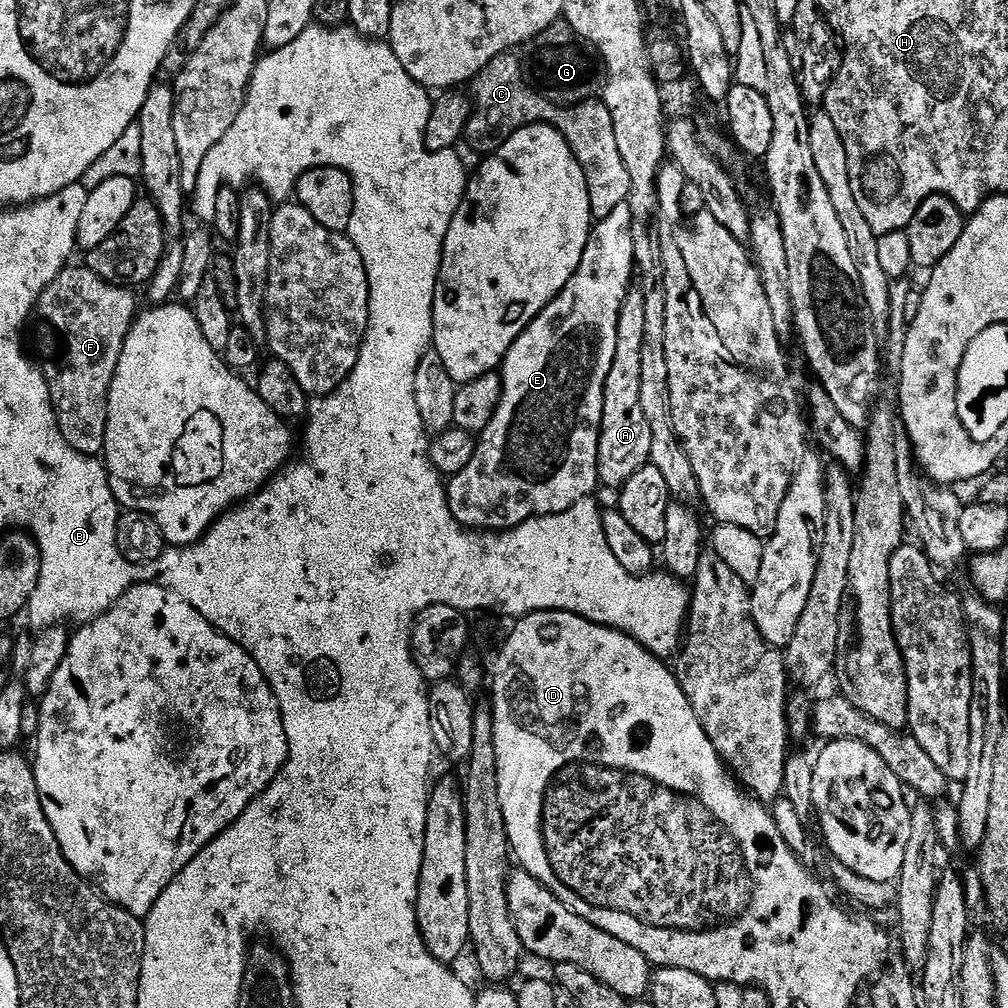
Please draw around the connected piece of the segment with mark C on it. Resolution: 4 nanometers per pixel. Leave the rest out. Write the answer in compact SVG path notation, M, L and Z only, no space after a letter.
M512 52L495 56L476 77L474 87L476 94L474 93L474 107L466 129L466 140L481 154L496 152L521 126L529 122L553 124L568 139L569 146L588 176L593 221L610 218L610 214L614 214L614 210L618 210L618 206L625 204L631 197L630 170L626 168L626 162L622 160L622 153L618 150L614 118L603 102L557 106L547 98L536 100L524 77L524 68Z

